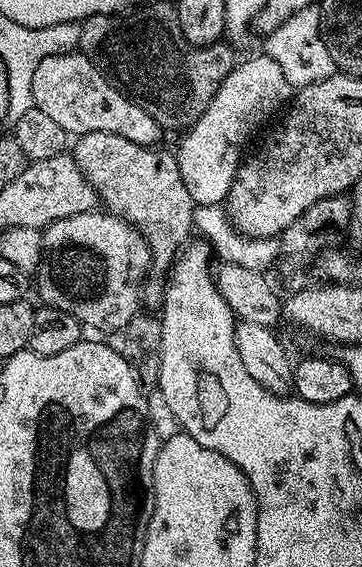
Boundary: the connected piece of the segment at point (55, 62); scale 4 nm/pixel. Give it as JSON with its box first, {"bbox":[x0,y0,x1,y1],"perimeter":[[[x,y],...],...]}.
{"bbox":[31,52,161,147],"perimeter":[[[68,52],[45,56],[33,72],[31,101],[34,109],[46,112],[52,120],[57,120],[68,135],[78,136],[89,132],[113,132],[125,136],[142,146],[154,147],[161,134],[161,128],[149,112],[132,102],[99,67],[91,63],[82,52]]]}

